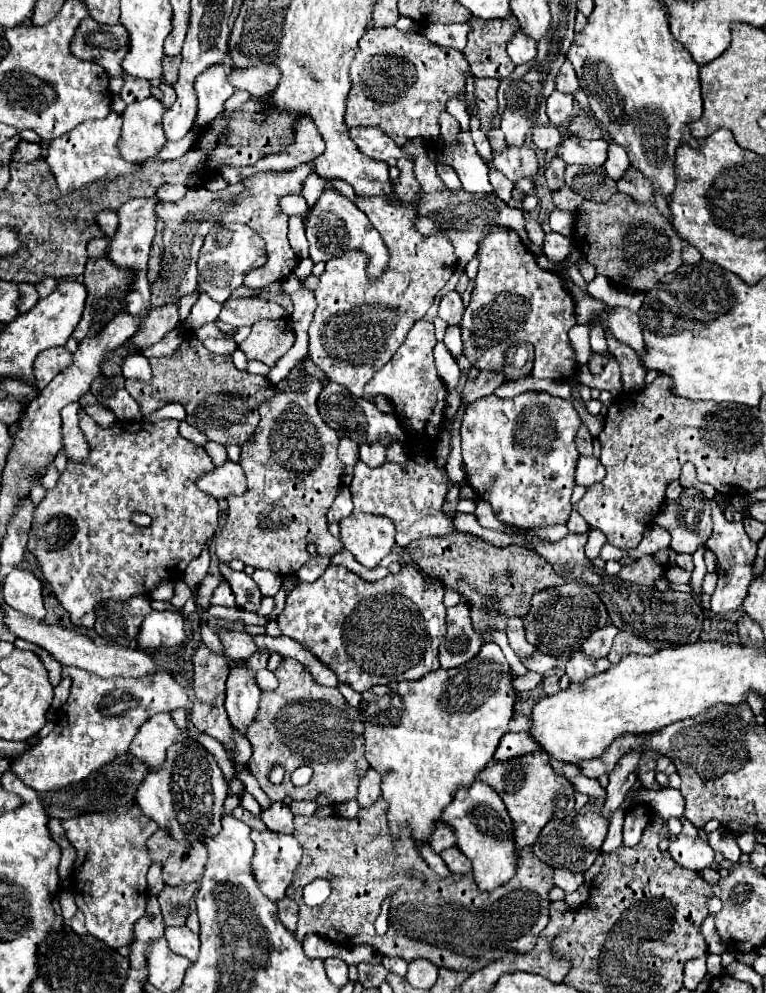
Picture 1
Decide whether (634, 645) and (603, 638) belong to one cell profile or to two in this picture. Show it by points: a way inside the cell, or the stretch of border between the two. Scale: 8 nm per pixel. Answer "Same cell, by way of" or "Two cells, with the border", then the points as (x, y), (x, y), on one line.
Two cells, with the border (607, 658), (609, 656), (610, 650), (612, 649), (613, 641), (615, 640), (615, 637), (617, 636), (617, 633), (619, 633), (620, 630)

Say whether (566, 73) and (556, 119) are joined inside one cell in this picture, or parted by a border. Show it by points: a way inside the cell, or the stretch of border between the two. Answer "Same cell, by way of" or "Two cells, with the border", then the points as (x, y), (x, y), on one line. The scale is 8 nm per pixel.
Two cells, with the border (556, 90), (560, 91), (561, 93), (573, 96)

